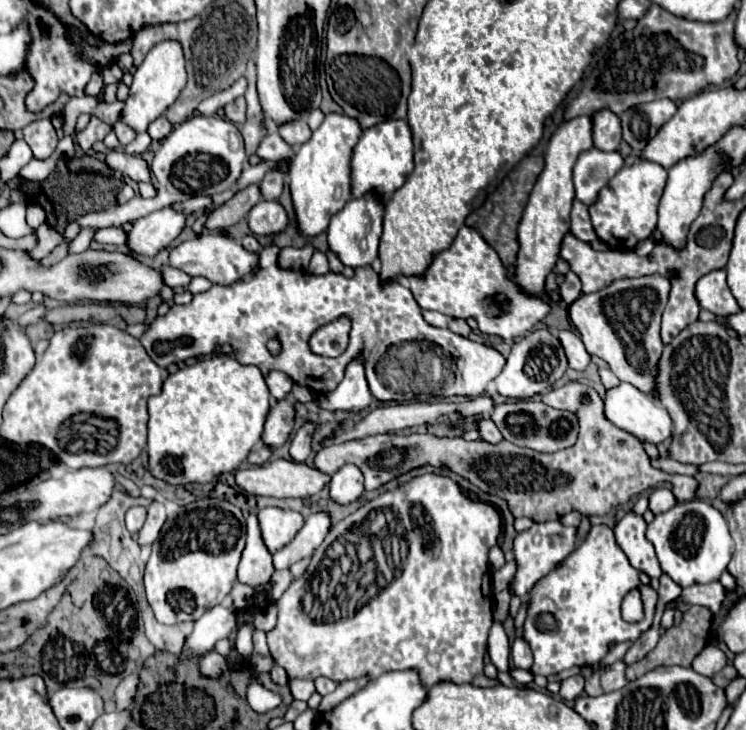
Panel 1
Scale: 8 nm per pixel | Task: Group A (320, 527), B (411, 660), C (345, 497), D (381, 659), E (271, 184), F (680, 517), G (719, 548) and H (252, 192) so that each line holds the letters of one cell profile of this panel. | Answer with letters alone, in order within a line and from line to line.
A
B D
C
E
F G
H

